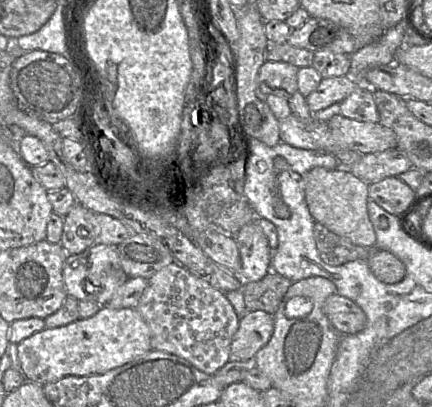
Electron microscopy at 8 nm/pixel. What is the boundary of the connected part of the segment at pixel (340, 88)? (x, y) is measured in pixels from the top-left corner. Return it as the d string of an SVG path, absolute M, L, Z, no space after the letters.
M350 75L323 78L319 86L306 97L308 107L311 113L313 114L335 103L341 103L347 96L349 96L359 86L368 86L368 85L358 84Z

